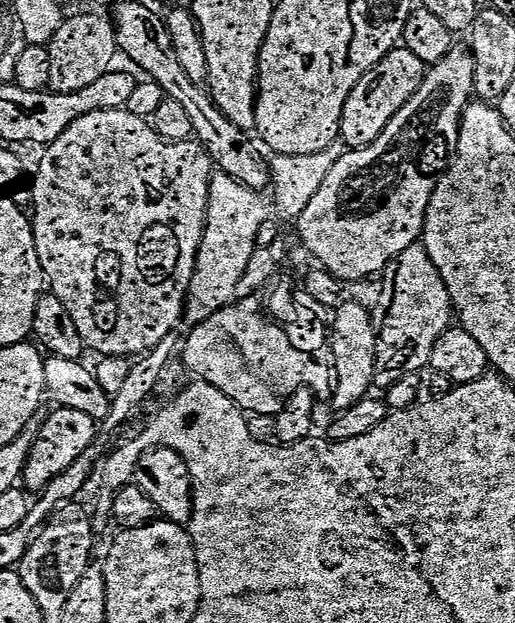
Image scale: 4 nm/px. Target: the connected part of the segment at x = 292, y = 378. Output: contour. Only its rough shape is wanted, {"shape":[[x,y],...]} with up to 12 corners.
{"shape":[[242,298],[195,323],[182,357],[249,415],[275,416],[312,374]]}

